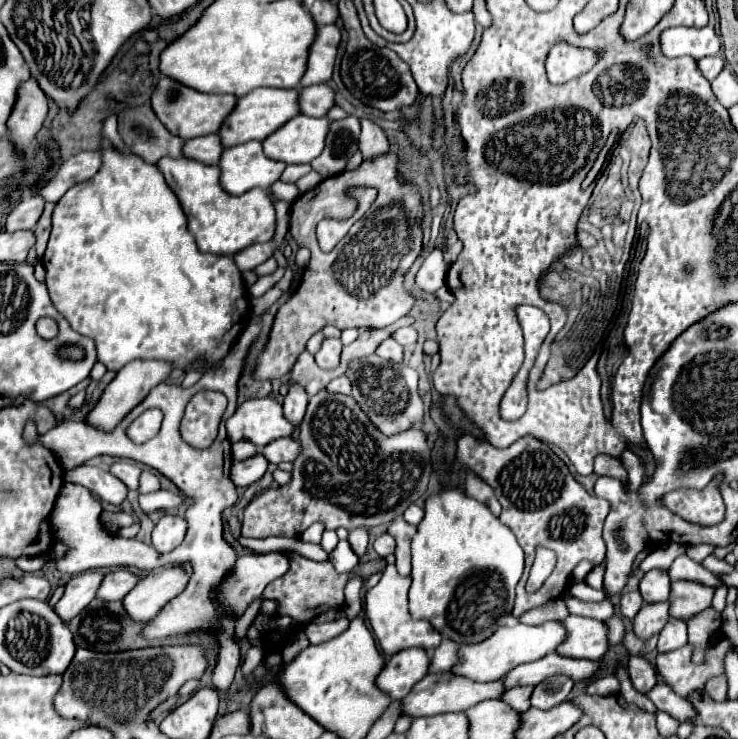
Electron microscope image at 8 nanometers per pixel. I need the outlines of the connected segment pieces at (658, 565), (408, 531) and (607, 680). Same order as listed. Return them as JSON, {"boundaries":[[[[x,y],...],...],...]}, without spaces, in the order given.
{"boundaries":[[[[667,544],[657,547],[640,565],[640,569],[646,573],[652,569],[667,571],[673,561],[686,553],[686,547],[680,544]]],[[[396,518],[388,526],[388,534],[392,534],[394,540],[396,540],[396,568],[398,568],[398,574],[408,576],[410,574],[410,542],[416,534],[416,526],[408,524],[402,518]]],[[[600,676],[586,684],[586,694],[608,696],[608,694],[618,694],[618,688],[620,688],[620,684],[614,676]]]]}

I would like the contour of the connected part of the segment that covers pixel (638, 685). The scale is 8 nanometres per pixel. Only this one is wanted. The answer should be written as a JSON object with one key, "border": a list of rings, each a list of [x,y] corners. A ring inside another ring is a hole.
{"border":[[[644,656],[628,658],[628,676],[638,692],[648,692],[656,684],[656,668]]]}

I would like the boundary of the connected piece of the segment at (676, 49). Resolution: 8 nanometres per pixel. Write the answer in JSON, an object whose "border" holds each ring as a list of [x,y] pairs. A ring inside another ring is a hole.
{"border":[[[712,26],[704,28],[668,28],[662,34],[662,52],[666,56],[692,56],[700,60],[704,56],[714,56],[720,50],[720,38]]]}

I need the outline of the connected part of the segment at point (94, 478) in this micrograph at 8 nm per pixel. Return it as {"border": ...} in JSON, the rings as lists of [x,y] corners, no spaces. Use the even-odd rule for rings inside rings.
{"border":[[[78,466],[78,470],[72,470],[66,474],[66,480],[86,486],[102,502],[108,502],[114,506],[120,506],[128,494],[128,488],[120,480],[116,480],[116,476],[112,476],[110,472],[104,472],[100,468]]]}

